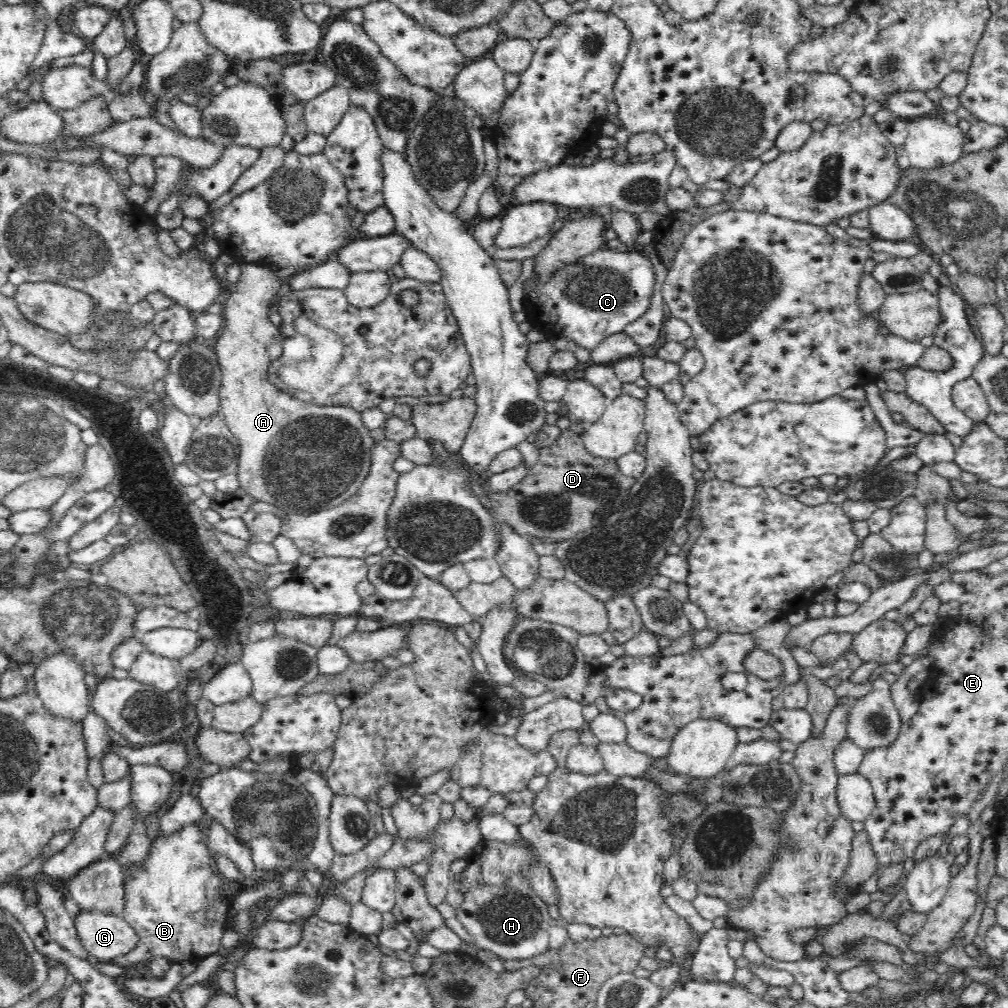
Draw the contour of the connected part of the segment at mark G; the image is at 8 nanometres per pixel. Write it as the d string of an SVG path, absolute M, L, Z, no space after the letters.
M81 910L74 917L74 926L88 955L99 962L110 963L136 949L139 942L123 916Z

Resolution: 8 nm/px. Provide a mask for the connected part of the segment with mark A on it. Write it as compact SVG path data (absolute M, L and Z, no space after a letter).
M254 263L242 264L240 267L241 273L236 290L232 292L228 300L226 300L225 306L222 308L222 315L225 320L223 328L212 342L221 370L221 385L219 388L219 397L221 400L220 412L228 428L232 431L232 434L239 440L239 466L237 467L236 474L238 481L240 481L240 487L244 489L244 492L248 493L248 496L254 498L256 501L275 505L284 513L296 513L298 515L311 514L319 512L320 509L326 508L327 506L331 508L338 507L340 504L353 498L360 491L362 484L365 483L366 478L370 475L372 450L374 450L374 446L376 446L376 441L370 436L370 429L362 423L362 413L359 413L356 409L330 405L318 406L312 402L304 402L303 400L292 397L267 379L271 359L268 353L266 353L266 346L269 340L281 338L279 327L268 319L268 311L274 308L277 294L280 293L281 286L286 280L284 280L284 278L281 280L277 279L275 270Z

